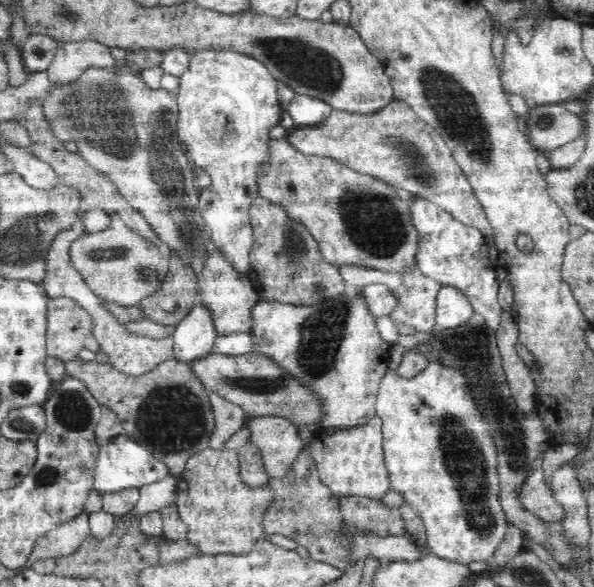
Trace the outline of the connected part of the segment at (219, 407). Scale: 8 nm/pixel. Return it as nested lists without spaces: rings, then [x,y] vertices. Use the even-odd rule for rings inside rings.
[[[209,393],[210,405],[214,413],[215,431],[210,438],[210,447],[219,450],[232,435],[245,427],[250,419],[245,410],[215,393]]]

